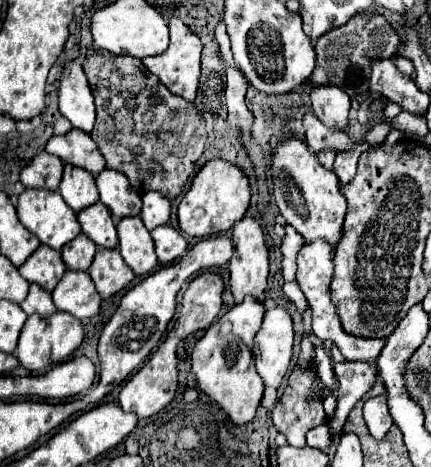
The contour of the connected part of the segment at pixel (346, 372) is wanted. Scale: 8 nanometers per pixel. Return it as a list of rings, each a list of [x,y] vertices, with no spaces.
[[[341,361],[333,365],[333,371],[339,379],[339,391],[337,391],[337,407],[333,417],[327,419],[329,431],[331,431],[331,441],[335,441],[341,435],[341,429],[345,425],[345,419],[349,411],[355,407],[355,403],[373,387],[375,377],[377,377],[377,367],[367,365],[367,363],[351,363],[351,361]]]

